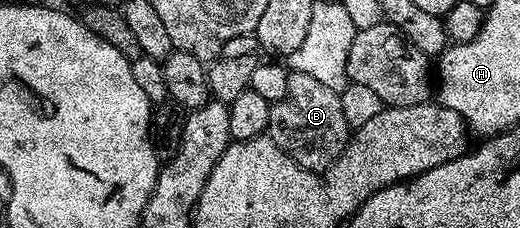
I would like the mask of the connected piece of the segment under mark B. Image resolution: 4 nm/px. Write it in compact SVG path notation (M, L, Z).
M291 71L288 75L286 97L271 103L268 135L301 168L321 174L345 150L350 142L352 129L345 121L339 93L328 90L328 86L316 82L316 78L311 78L309 74Z

